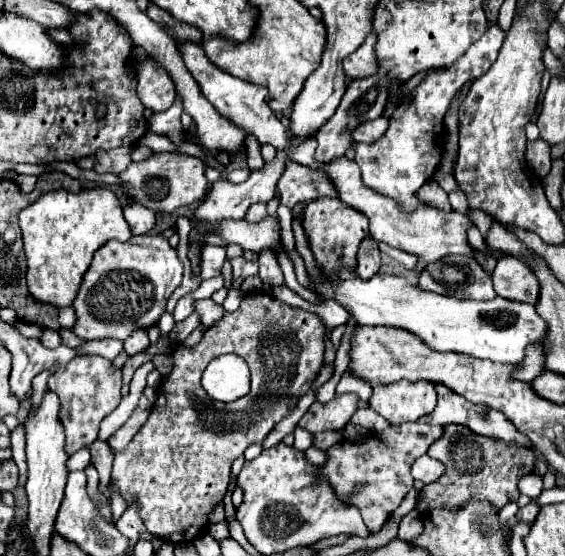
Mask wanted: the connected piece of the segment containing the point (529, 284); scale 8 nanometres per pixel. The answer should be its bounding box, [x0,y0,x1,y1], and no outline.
[493,258,539,304]

